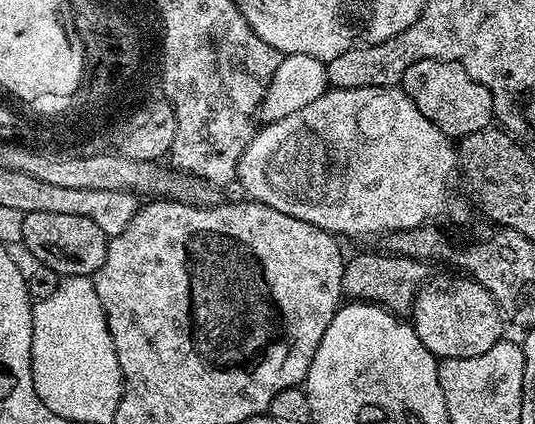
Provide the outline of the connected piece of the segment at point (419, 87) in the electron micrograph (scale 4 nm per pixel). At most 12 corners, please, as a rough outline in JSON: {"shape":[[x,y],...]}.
{"shape":[[419,60],[400,89],[454,140],[490,129],[493,97],[460,62]]}

